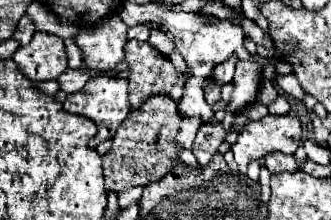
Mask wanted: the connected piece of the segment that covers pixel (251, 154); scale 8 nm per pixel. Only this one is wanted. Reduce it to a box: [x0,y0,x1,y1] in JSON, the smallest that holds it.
[231,116,301,172]

